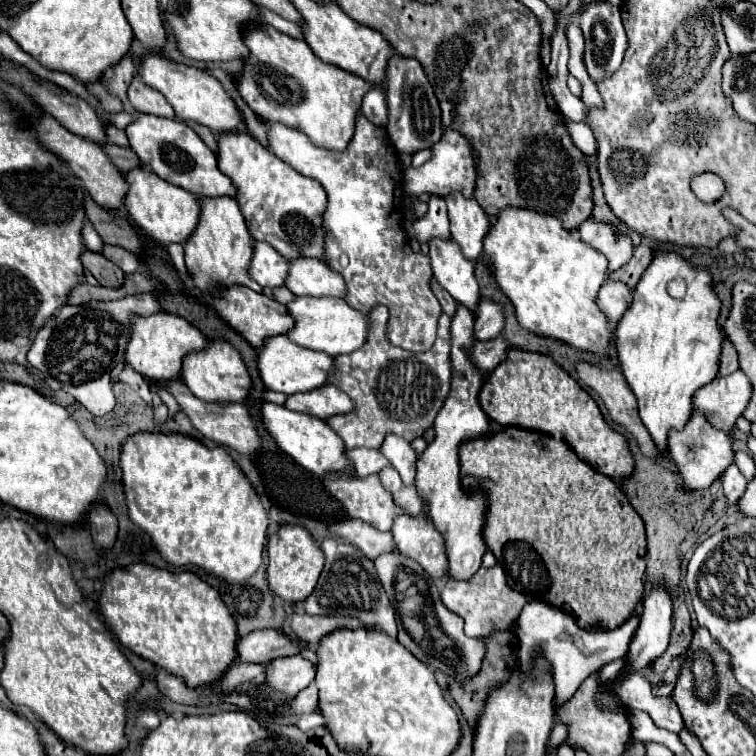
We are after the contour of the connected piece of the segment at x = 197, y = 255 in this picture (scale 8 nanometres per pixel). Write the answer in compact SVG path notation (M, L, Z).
M199 197L199 207L199 223L183 243L185 265L187 271L193 273L197 287L203 291L211 291L215 285L239 283L253 291L261 291L263 287L245 273L247 267L244 264L249 264L252 258L253 239L247 231L237 201L233 197Z

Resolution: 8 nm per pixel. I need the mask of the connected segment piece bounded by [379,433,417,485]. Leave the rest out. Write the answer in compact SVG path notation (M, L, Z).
M387 433L379 453L385 455L391 463L393 469L397 469L397 473L401 475L405 485L413 485L415 483L415 463L417 463L417 455L411 449L409 441L405 441L403 437L397 437L395 433Z

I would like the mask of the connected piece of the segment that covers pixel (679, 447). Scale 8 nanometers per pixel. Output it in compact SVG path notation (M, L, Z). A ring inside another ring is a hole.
M693 413L683 431L673 431L669 435L669 457L677 465L683 485L691 491L703 491L733 463L731 435L713 429L701 413Z

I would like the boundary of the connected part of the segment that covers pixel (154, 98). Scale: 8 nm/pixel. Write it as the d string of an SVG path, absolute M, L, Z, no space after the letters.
M139 75L133 77L127 95L129 95L131 105L133 105L139 113L151 113L151 115L169 117L169 119L175 117L175 111L173 111L173 107L167 103L167 99L165 99L157 89L151 89L149 85L145 85Z

